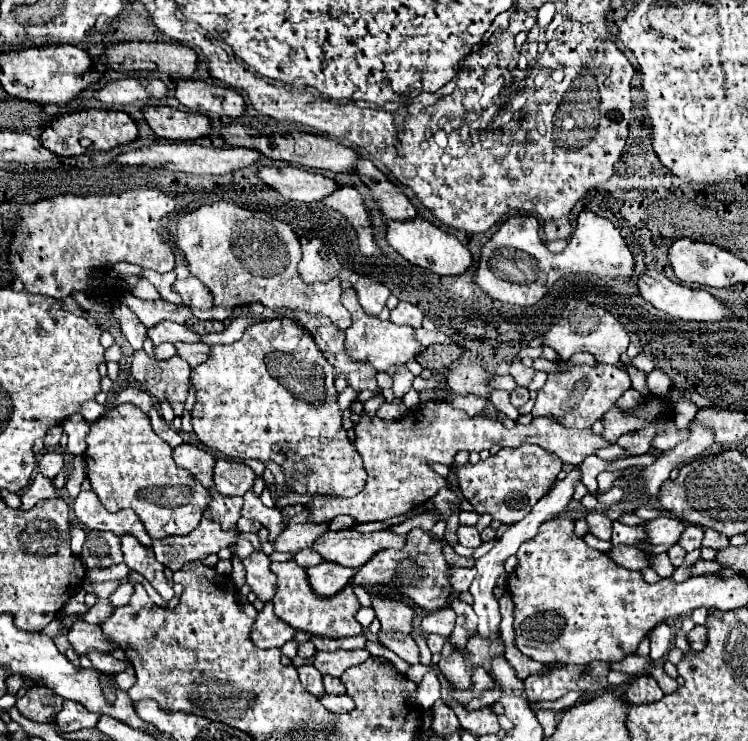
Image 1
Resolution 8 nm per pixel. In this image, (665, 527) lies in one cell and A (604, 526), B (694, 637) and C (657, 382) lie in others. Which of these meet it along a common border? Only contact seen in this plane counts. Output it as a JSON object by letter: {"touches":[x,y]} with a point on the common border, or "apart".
{"A":"apart","B":"apart","C":"apart"}

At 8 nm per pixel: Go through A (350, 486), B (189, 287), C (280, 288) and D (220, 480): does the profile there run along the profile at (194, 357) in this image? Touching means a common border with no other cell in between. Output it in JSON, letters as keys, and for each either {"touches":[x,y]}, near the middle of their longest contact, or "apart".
{"A":{"touches":[204,359]},"B":"apart","C":"apart","D":"apart"}

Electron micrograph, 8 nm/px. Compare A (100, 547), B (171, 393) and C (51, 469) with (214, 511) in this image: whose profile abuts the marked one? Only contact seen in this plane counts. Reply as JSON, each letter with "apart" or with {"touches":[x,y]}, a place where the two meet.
{"A":"apart","B":"apart","C":"apart"}

